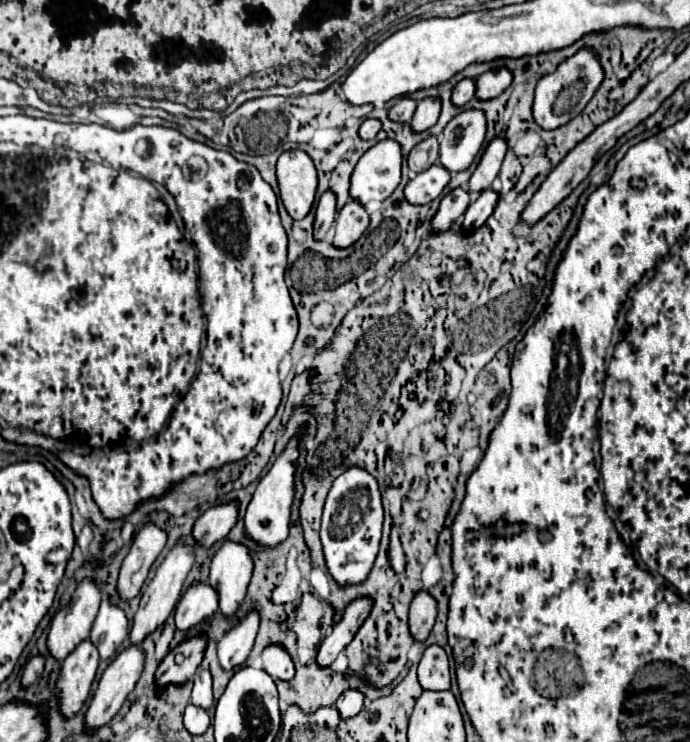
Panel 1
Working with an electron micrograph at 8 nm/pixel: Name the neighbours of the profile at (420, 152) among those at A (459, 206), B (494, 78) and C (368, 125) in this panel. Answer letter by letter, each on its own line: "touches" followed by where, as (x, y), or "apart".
A: apart
B: apart
C: apart

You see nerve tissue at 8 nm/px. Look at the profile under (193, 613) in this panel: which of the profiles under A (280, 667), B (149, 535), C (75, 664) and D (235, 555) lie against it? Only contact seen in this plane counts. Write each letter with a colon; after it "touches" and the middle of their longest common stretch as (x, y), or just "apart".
A: apart
B: apart
C: apart
D: touches (217, 594)

